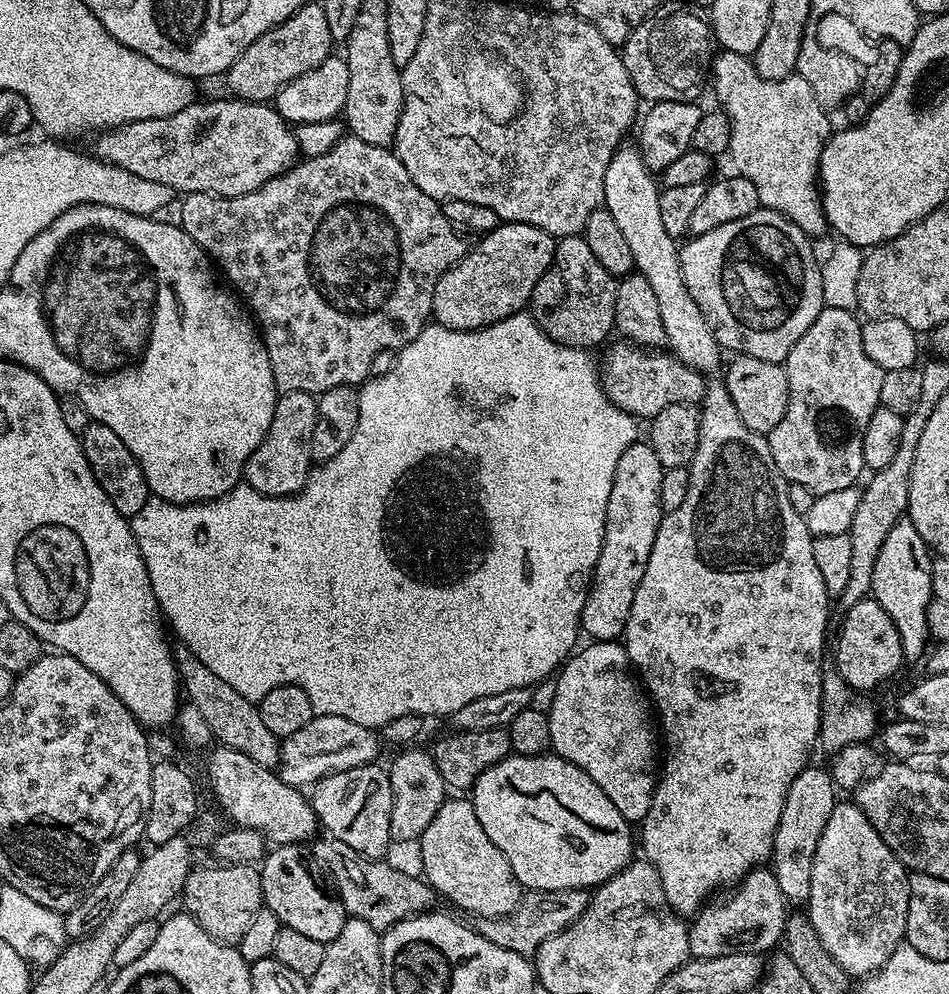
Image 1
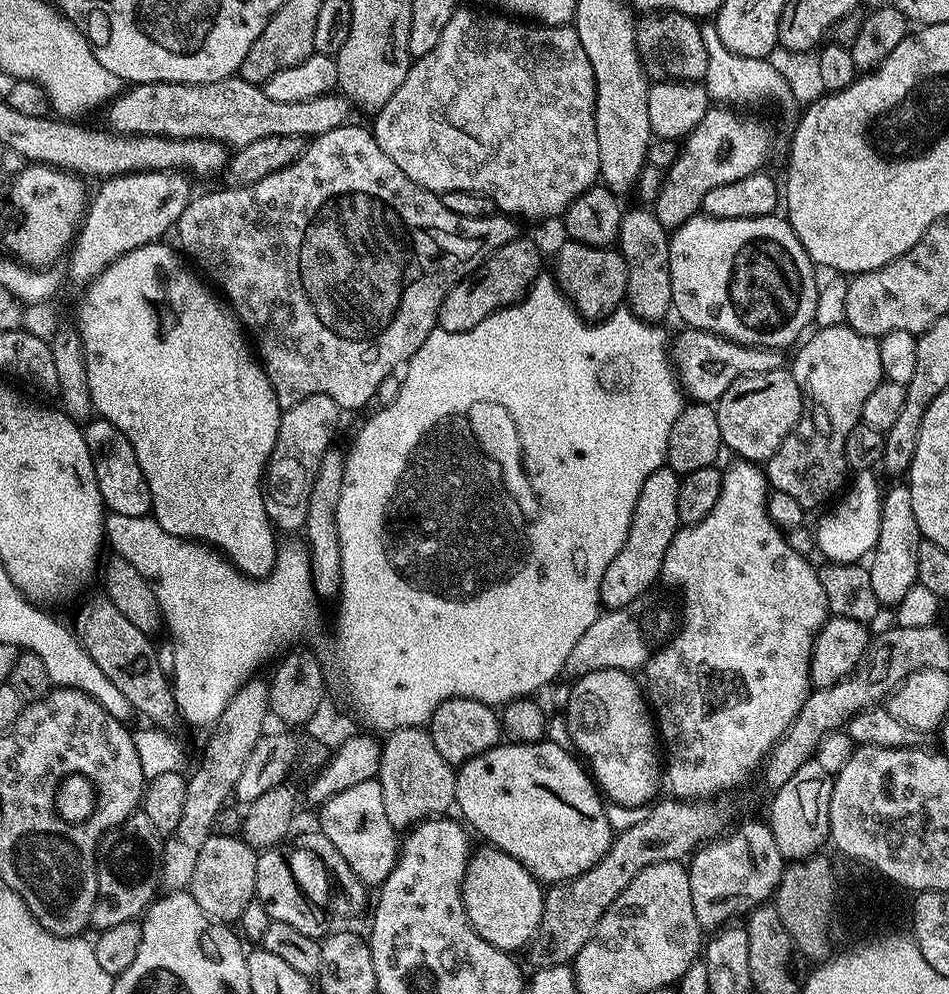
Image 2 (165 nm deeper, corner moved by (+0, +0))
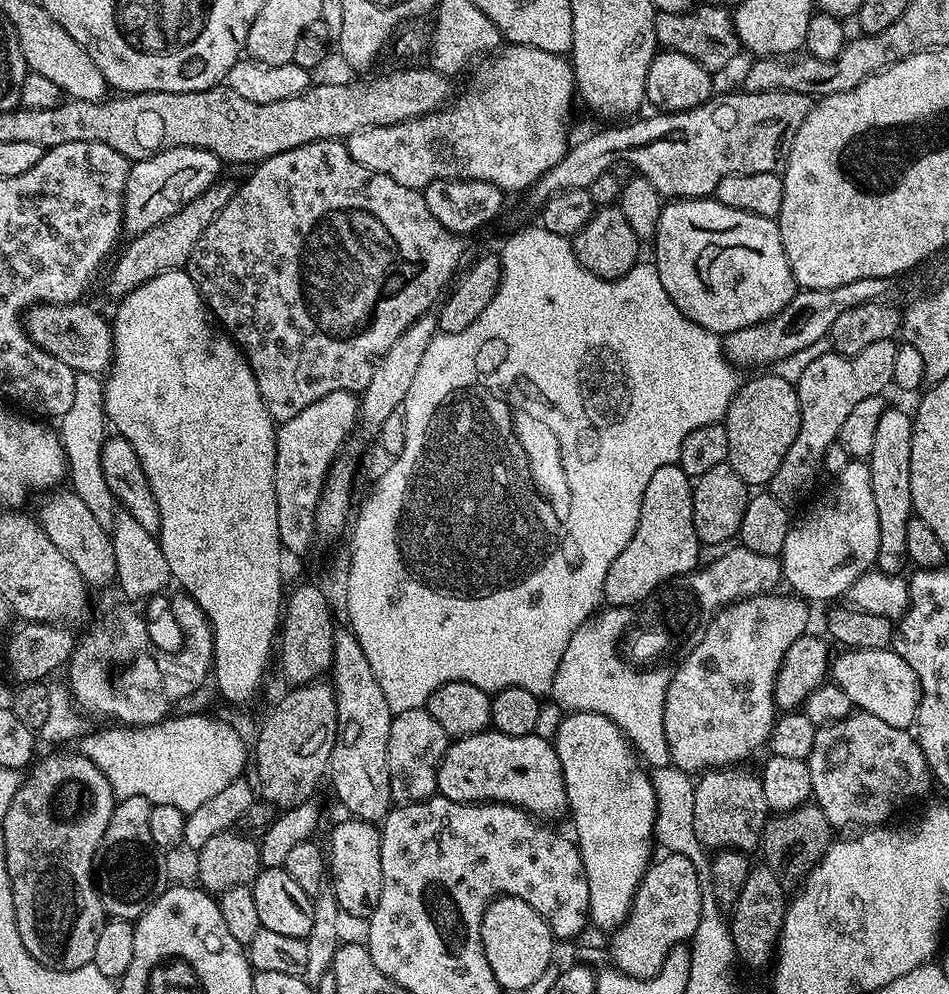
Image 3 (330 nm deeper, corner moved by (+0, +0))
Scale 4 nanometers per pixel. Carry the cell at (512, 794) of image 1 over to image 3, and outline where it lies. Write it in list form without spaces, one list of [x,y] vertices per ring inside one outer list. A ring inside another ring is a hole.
[[[485,730],[453,739],[437,770],[436,792],[463,804],[512,804],[545,821],[568,812],[562,766],[552,740]]]

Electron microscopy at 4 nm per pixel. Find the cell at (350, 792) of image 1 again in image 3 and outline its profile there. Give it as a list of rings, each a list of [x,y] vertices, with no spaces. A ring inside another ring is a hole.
[[[344,818],[332,832],[326,844],[326,864],[330,869],[330,892],[337,900],[337,906],[345,917],[353,916],[360,922],[367,921],[382,898],[382,850],[380,849],[380,828],[373,821]]]

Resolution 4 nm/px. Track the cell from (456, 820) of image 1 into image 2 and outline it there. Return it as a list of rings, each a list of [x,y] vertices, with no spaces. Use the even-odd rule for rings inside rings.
[[[479,847],[469,857],[464,881],[460,887],[466,918],[470,922],[470,926],[474,926],[476,933],[486,942],[490,942],[490,946],[494,946],[499,952],[516,954],[519,948],[520,951],[527,949],[532,942],[532,937],[536,935],[544,909],[545,889],[542,887],[541,881],[534,879],[526,870],[526,866],[522,866],[522,862],[510,858],[510,854],[497,848],[482,847],[484,848]]]

